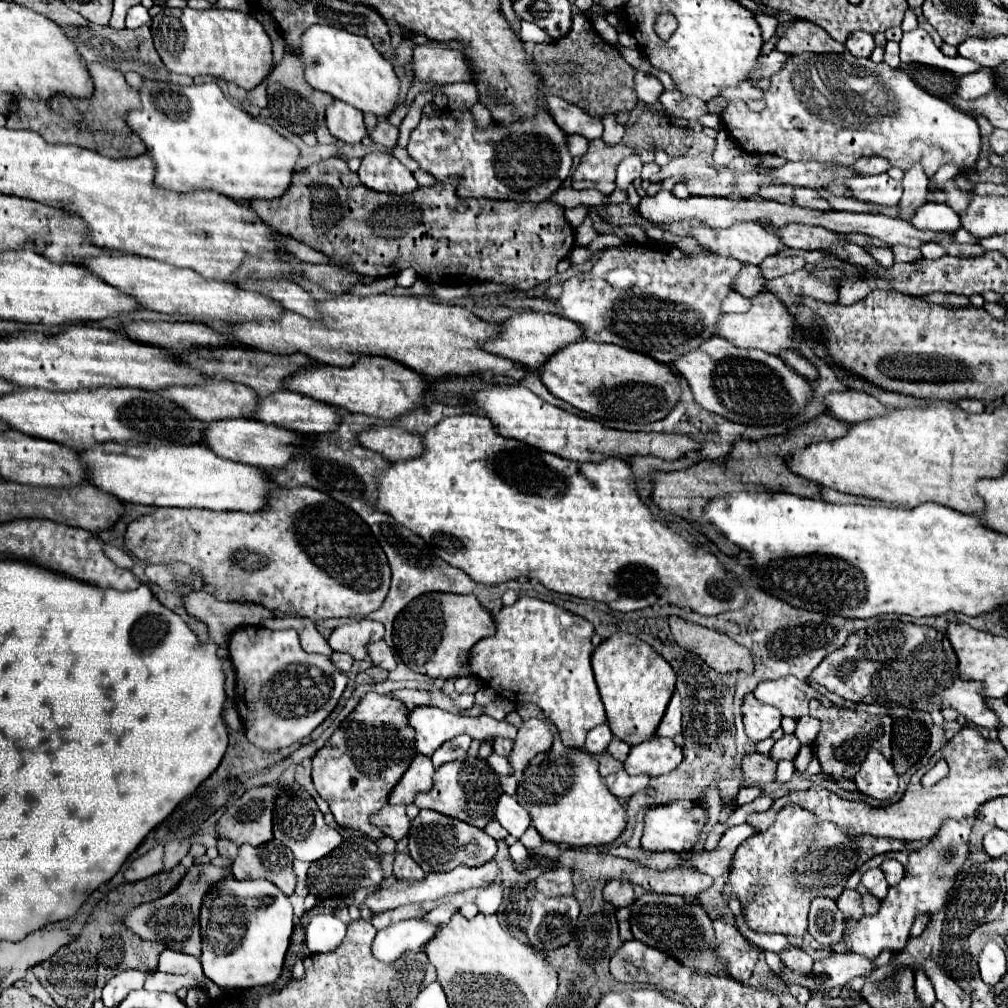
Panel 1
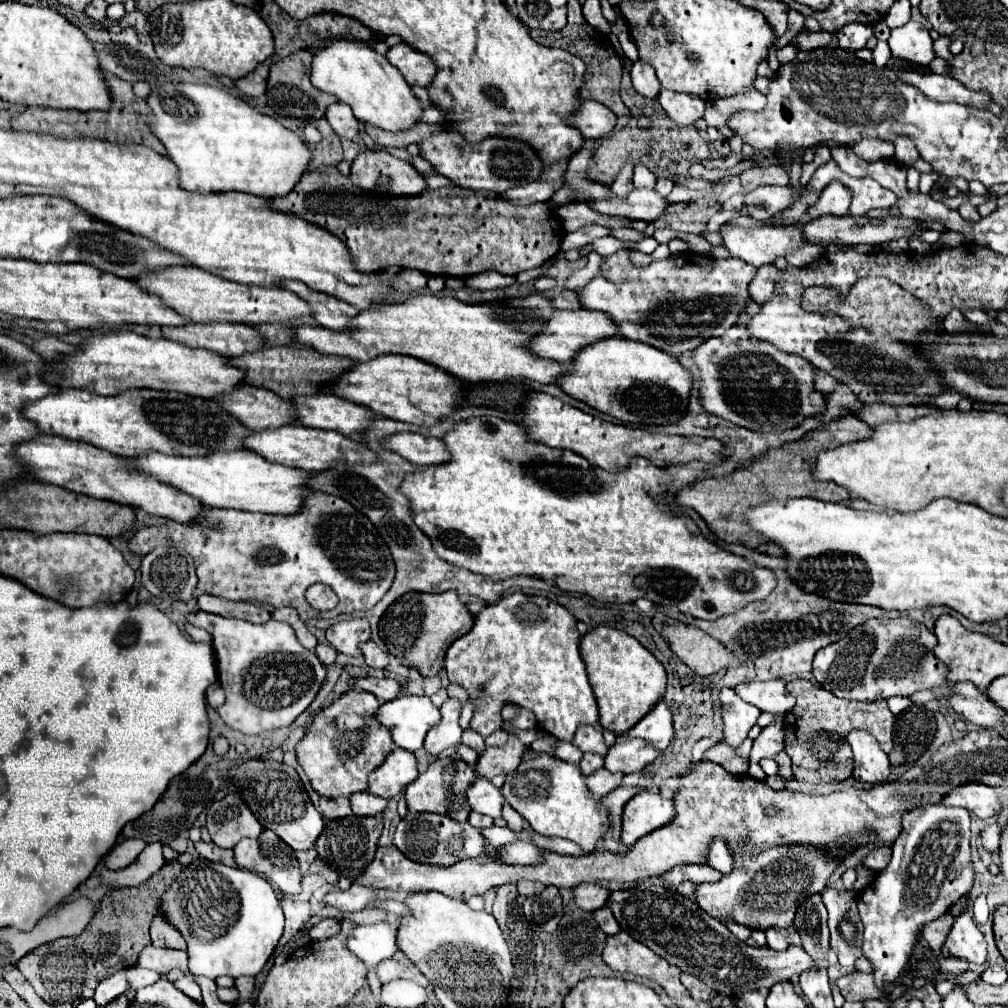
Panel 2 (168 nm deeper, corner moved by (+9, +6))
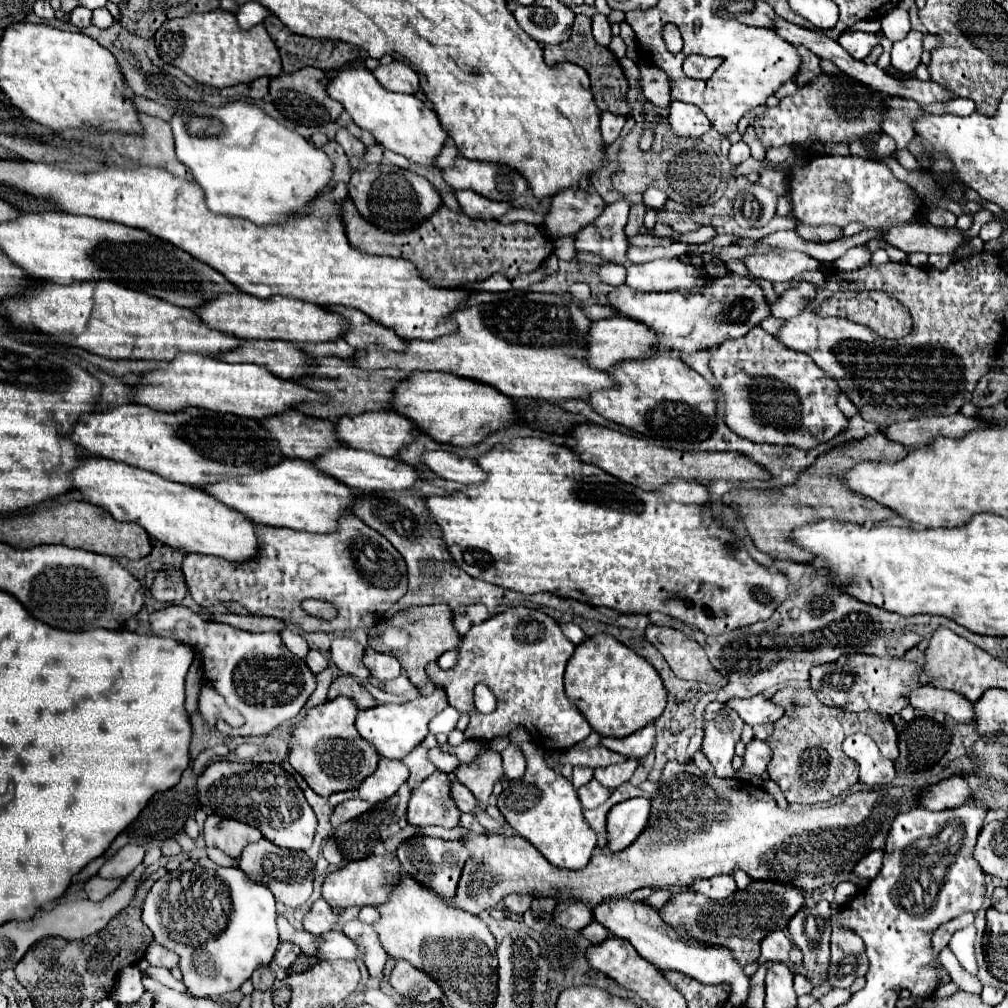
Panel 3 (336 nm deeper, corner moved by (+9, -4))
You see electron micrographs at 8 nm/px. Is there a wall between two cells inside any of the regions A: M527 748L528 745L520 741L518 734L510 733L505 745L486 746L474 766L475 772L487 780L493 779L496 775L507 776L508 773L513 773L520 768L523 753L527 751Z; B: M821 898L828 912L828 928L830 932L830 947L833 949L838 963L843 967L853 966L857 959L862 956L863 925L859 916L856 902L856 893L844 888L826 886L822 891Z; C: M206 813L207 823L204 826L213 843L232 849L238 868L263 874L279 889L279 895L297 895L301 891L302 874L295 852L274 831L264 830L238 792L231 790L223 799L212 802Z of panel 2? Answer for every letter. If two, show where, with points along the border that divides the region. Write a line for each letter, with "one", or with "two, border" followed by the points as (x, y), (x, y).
A: one
B: one
C: two, border (263, 829), (255, 837), (243, 837), (231, 848)

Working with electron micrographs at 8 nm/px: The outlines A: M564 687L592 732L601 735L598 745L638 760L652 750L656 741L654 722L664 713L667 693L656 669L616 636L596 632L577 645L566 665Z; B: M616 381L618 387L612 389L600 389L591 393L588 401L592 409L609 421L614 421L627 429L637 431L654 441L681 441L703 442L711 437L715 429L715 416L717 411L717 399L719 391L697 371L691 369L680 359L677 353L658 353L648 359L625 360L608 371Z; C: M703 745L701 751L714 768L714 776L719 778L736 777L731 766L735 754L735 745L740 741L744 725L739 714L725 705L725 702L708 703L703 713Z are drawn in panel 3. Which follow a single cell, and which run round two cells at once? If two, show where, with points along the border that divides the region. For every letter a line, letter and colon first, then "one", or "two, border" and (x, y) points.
A: two, border (653, 723), (646, 724), (626, 736), (601, 737)
B: one
C: one

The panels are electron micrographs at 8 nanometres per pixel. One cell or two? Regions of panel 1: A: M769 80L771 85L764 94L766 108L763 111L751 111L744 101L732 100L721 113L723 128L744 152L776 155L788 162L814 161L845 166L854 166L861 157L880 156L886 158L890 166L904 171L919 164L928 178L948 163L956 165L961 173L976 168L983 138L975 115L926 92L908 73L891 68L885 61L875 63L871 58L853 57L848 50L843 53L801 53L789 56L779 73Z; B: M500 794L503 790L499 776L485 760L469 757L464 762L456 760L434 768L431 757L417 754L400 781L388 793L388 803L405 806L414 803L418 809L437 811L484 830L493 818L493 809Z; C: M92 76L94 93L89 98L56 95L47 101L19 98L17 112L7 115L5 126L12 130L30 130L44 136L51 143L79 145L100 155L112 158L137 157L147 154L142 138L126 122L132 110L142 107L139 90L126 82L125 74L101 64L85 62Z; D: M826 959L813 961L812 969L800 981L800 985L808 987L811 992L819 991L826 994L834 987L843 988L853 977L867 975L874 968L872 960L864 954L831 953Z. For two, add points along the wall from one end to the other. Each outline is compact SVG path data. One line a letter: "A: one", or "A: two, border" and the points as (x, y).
A: one
B: two, border (435, 768), (431, 787), (428, 790), (420, 791), (413, 799), (413, 802)
C: one
D: one

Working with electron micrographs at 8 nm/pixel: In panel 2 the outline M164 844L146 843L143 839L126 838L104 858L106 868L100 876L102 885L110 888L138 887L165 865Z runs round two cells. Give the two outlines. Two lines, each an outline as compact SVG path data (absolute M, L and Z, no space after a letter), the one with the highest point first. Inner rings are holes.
M126 838L121 840L118 844L108 852L104 858L106 870L117 871L124 869L124 867L131 866L135 859L139 857L143 848L148 844L143 839Z
M161 842L148 843L134 863L131 863L131 866L117 871L104 869L100 876L101 884L117 888L138 887L141 883L145 883L151 876L158 873L166 863L163 856L163 846L164 844Z

